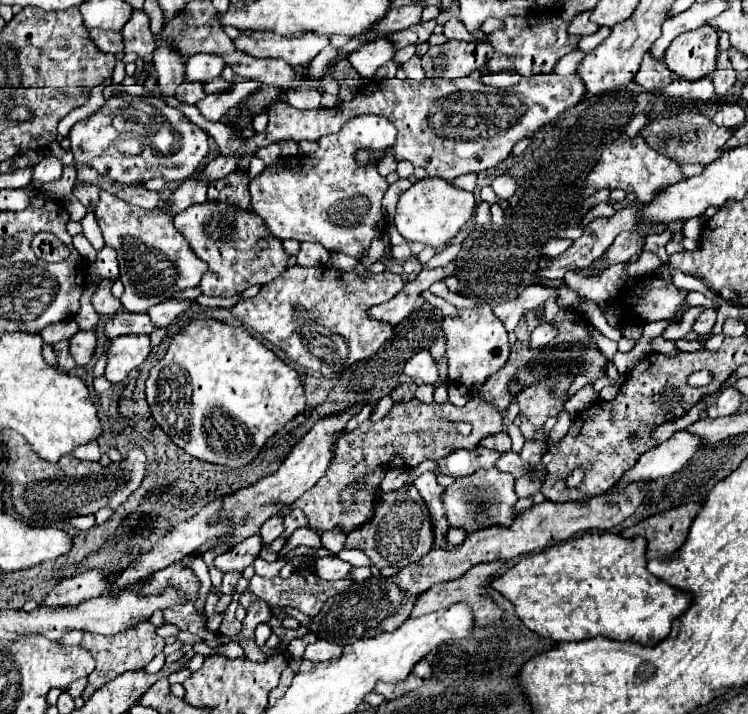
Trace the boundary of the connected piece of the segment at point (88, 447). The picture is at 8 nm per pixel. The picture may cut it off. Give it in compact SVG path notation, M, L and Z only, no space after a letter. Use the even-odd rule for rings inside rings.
M90 442L90 444L84 444L84 446L78 446L74 452L72 452L74 458L78 460L92 460L92 462L98 462L100 460L100 448L96 442Z

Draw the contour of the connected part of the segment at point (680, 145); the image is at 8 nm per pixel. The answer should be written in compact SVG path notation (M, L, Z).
M680 112L672 118L658 118L640 130L640 136L644 138L644 142L650 148L654 148L656 152L676 160L678 164L696 164L698 162L704 166L722 156L720 150L728 142L730 134L732 134L732 130L716 128L716 124L712 120L708 120L706 116L702 116L698 112Z

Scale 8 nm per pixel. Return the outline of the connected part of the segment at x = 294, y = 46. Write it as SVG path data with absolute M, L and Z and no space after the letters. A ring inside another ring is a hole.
M242 32L234 40L236 50L246 52L254 58L282 58L290 66L300 66L310 62L324 46L328 46L326 36L306 34L304 38L282 38L278 34L246 34Z

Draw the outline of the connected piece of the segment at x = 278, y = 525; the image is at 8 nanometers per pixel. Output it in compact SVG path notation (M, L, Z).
M274 516L274 518L266 520L266 522L262 524L260 532L258 532L260 538L262 538L262 546L272 544L272 542L282 534L282 530L284 530L284 526L282 526L282 516Z

